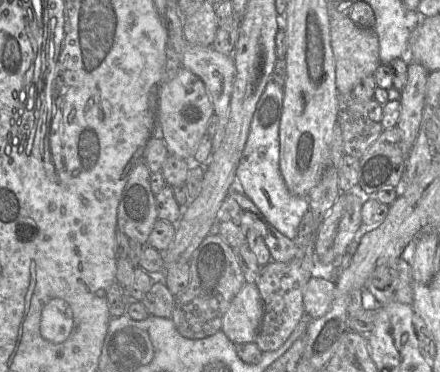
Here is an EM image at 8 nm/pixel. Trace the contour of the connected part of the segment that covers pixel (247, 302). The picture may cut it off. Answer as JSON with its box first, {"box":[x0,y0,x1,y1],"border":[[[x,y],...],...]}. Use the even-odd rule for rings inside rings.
{"box":[221,283,263,344],"border":[[[245,283],[223,316],[221,331],[234,344],[254,343],[263,319],[263,301],[254,283]]]}

